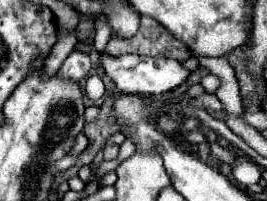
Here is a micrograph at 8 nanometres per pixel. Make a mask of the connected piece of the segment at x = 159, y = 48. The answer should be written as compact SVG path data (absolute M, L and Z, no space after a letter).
M141 16L141 28L133 38L121 40L121 38L113 36L107 42L103 54L111 54L111 56L123 56L123 54L165 56L165 58L173 58L179 62L183 62L191 56L189 48L183 42L173 38L165 26L161 26L157 20L153 20L149 16Z

